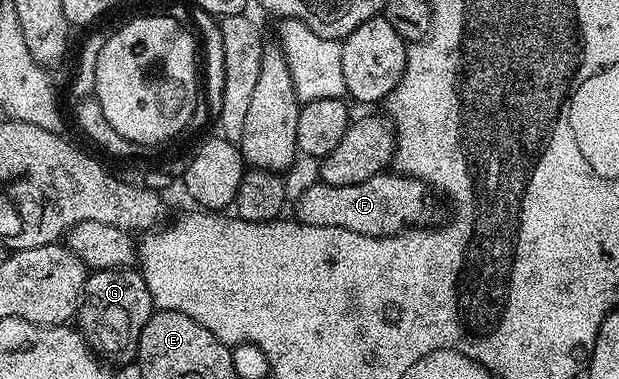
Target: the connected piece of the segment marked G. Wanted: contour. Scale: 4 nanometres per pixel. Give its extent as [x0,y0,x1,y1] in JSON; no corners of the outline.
[77,267,152,363]

